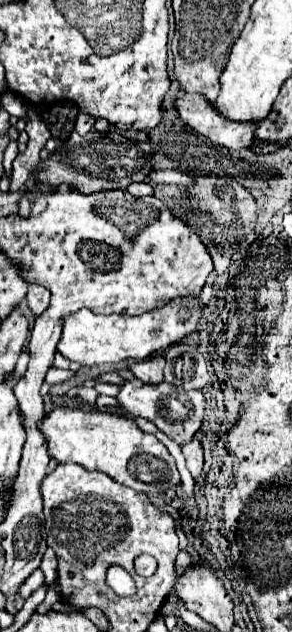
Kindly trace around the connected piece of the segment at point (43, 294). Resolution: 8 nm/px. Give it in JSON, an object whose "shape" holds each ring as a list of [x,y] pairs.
{"shape":[[[30,284],[26,300],[28,300],[28,306],[34,312],[34,316],[40,316],[50,306],[50,292],[40,284]]]}

